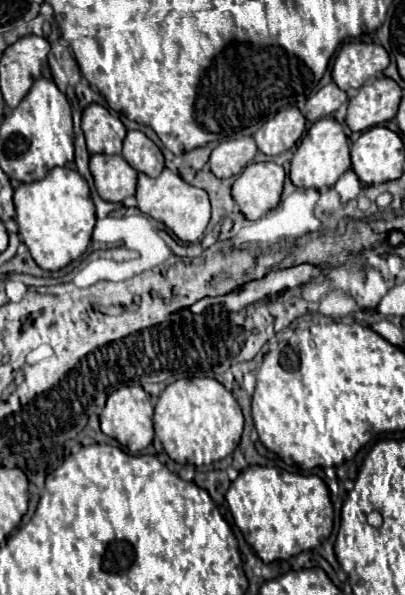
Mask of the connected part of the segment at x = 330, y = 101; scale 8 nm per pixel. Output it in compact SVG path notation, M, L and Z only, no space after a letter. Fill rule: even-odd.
M337 84L323 86L315 96L311 96L303 108L303 116L309 122L317 122L325 116L331 116L341 104L347 102L347 94L337 88Z

